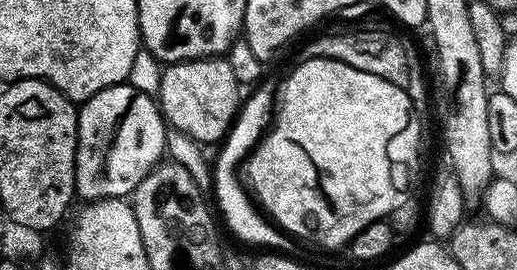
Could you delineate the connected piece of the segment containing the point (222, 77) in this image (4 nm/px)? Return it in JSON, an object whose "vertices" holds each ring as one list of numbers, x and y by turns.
{"vertices":[[223,56,199,57,197,61,173,61,160,74,158,104,171,128,190,135,201,143,223,142,232,128,242,104,242,86,234,79,234,70]]}

